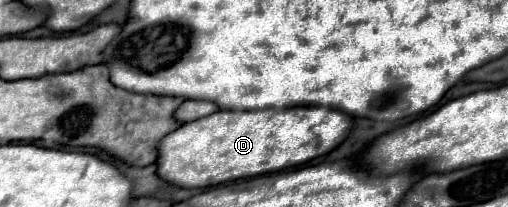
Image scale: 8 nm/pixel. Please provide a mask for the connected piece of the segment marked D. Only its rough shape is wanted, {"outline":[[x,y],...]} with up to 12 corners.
{"outline":[[334,108],[218,110],[158,146],[158,174],[210,188],[340,146]]}

